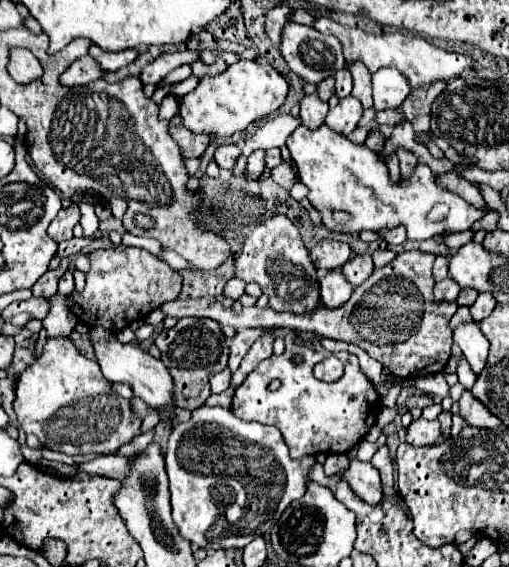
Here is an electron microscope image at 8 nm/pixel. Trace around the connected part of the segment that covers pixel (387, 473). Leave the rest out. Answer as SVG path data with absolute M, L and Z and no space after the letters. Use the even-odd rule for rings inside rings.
M379 447L377 453L373 455L371 463L381 473L383 493L385 495L395 495L395 489L393 489L393 461L391 461L391 455L389 455L389 447Z

